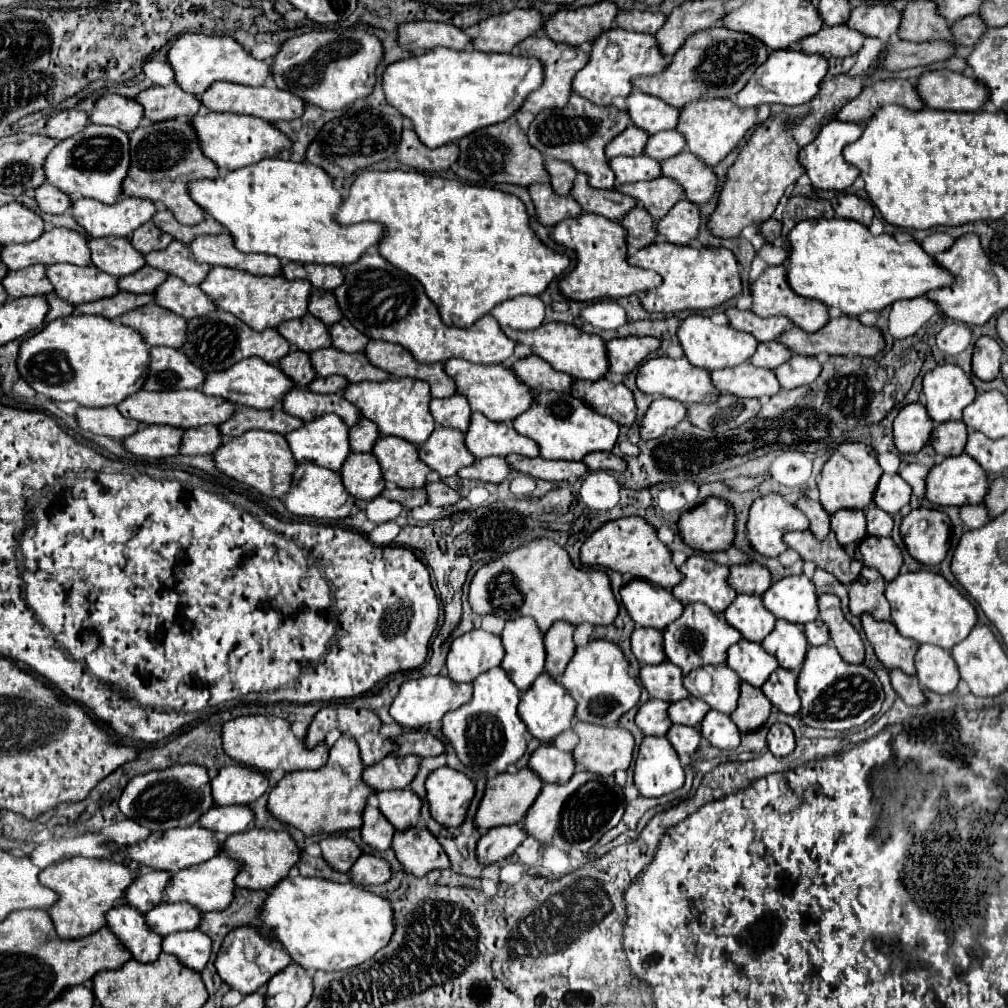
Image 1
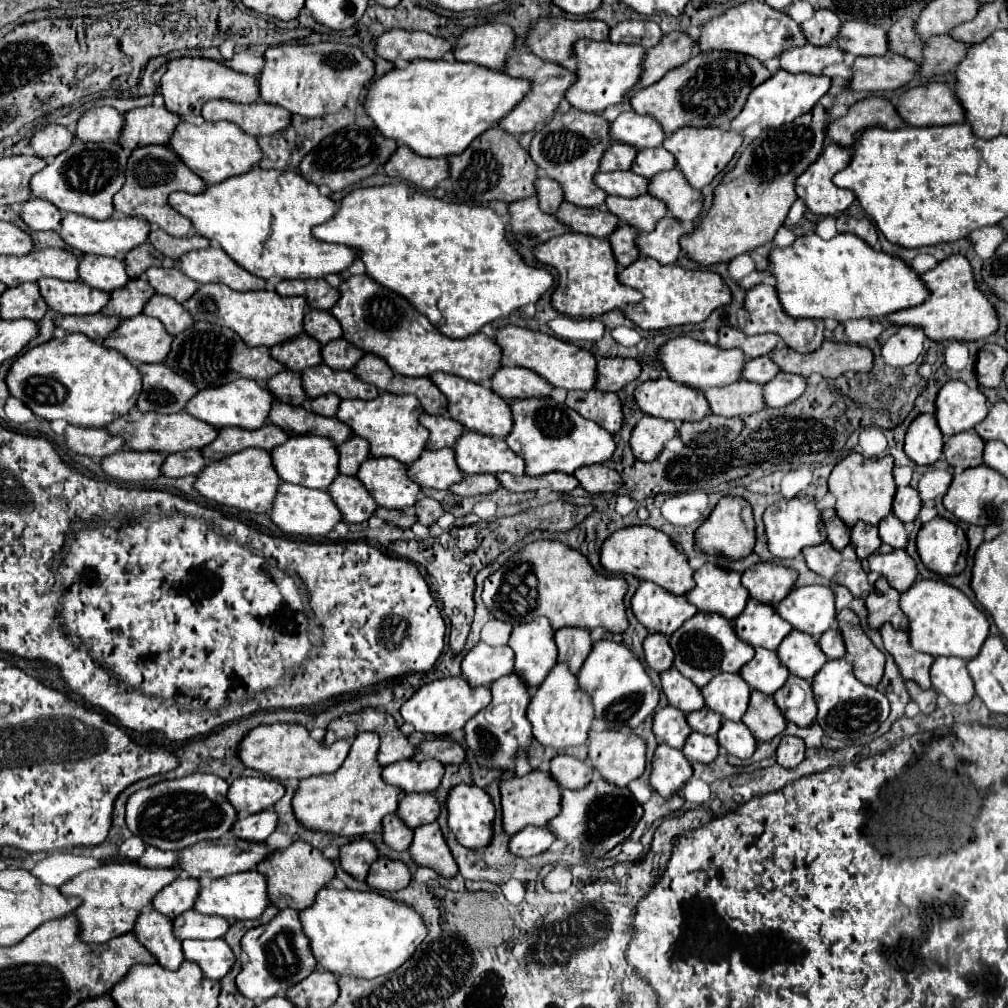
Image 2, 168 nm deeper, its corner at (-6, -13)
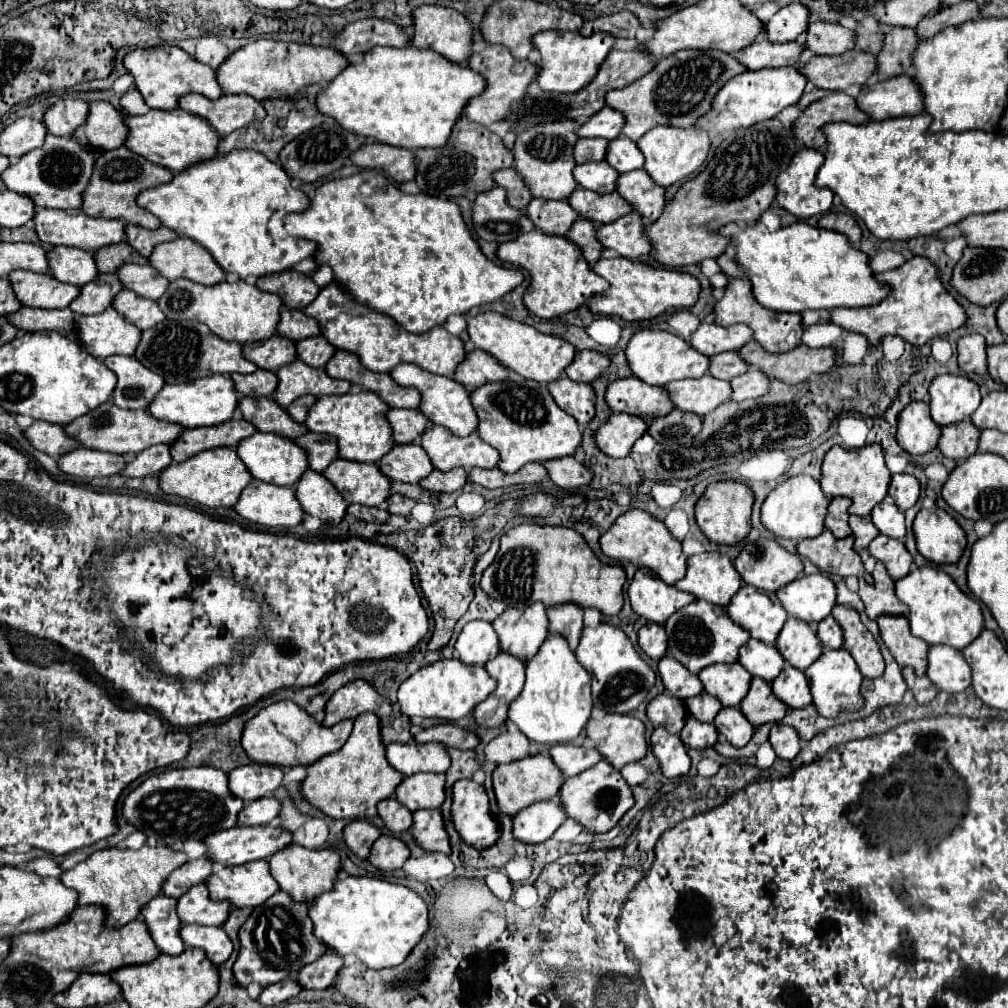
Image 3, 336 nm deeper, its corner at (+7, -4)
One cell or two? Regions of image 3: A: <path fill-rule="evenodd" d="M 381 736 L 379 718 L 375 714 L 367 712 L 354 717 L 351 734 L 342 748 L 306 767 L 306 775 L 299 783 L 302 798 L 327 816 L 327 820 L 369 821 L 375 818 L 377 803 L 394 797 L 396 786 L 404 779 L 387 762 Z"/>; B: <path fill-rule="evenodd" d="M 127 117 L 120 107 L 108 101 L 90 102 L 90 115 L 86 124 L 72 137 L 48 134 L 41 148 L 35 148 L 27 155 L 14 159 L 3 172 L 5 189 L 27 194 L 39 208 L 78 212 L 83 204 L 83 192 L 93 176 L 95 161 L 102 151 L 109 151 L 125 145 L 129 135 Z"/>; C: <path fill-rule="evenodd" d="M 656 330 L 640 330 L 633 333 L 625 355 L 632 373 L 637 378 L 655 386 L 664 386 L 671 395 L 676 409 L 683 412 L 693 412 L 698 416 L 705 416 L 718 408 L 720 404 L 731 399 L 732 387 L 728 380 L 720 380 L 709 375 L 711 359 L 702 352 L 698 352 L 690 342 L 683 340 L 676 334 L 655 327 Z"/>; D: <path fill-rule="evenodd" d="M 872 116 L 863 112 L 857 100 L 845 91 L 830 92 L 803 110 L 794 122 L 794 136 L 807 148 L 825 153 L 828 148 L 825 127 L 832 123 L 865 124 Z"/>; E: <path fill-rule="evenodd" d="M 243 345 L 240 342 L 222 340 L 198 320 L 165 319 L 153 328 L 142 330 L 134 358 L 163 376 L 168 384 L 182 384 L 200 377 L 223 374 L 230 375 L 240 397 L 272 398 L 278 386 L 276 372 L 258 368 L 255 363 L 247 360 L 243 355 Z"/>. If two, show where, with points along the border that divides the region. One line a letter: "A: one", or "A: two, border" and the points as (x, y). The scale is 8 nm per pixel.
A: one
B: two, border (71, 137), (86, 144), (101, 151)
C: two, border (707, 373), (696, 378), (674, 379), (664, 386)
D: one
E: two, border (258, 369), (250, 373), (233, 372), (229, 374)

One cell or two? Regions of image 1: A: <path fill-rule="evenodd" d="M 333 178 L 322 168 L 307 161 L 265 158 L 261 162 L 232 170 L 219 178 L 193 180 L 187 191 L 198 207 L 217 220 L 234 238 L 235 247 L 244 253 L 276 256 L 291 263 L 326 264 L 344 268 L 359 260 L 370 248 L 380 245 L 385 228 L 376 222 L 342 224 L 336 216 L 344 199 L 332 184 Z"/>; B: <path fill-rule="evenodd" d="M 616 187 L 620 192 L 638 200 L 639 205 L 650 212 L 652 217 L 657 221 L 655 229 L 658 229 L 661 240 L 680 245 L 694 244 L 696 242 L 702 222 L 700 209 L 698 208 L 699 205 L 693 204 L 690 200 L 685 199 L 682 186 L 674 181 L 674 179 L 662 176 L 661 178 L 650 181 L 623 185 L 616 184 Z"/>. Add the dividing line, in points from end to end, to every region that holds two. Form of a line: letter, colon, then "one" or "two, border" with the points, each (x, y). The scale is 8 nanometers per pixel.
A: one
B: two, border (684, 199), (680, 199), (657, 221)

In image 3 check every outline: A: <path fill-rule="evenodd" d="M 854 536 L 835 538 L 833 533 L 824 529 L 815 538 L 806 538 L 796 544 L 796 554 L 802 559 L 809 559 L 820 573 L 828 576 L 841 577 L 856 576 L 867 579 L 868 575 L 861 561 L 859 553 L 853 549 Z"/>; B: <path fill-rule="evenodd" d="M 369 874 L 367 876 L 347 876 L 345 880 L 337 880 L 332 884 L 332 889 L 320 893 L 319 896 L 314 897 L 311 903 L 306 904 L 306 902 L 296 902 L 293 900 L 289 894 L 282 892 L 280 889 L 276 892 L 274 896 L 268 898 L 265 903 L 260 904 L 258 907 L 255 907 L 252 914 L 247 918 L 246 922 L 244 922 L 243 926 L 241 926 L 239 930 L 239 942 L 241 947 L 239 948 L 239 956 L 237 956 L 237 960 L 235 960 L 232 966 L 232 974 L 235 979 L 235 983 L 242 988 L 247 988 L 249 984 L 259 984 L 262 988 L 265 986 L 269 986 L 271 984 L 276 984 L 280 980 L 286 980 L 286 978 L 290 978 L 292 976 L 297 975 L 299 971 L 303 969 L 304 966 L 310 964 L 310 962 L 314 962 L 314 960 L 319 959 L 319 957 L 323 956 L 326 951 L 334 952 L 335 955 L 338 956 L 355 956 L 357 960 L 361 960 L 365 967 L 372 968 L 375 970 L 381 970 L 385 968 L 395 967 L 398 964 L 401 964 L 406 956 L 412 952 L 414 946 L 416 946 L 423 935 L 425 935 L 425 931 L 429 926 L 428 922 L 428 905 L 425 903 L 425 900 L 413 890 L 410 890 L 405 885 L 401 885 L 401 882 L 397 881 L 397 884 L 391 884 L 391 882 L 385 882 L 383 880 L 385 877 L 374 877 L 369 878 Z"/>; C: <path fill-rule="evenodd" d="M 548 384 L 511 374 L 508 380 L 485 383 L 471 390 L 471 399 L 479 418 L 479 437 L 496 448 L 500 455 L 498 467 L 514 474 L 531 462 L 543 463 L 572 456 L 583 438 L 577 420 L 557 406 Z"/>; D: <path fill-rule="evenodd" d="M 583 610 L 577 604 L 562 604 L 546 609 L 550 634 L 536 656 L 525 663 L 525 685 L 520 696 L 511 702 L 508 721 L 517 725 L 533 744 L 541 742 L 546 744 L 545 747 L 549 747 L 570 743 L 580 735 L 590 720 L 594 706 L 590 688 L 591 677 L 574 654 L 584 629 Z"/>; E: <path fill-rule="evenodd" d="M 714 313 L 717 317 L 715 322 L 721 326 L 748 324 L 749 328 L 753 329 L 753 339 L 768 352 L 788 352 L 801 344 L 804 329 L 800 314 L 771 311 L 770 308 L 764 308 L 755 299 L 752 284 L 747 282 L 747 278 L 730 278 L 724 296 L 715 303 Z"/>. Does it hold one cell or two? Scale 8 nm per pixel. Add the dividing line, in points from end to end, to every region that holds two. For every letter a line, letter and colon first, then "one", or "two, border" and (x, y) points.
A: one
B: two, border (308, 905), (307, 915), (312, 923), (312, 933), (328, 950)
C: one
D: two, border (550, 633), (558, 633), (573, 651)
E: one

